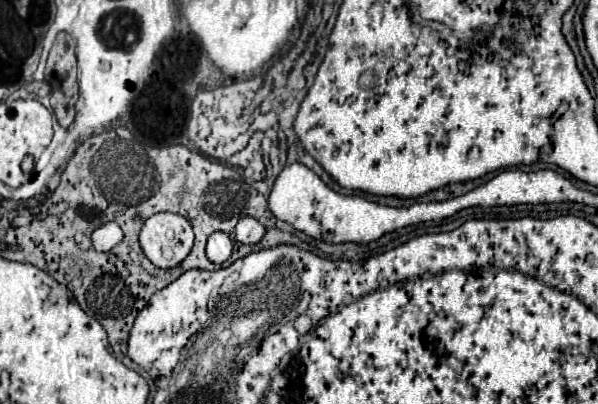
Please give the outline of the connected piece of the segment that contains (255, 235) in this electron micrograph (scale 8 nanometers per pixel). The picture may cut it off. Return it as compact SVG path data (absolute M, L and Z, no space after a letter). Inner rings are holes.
M244 216L236 224L236 240L242 244L258 244L264 234L266 228L252 216Z

